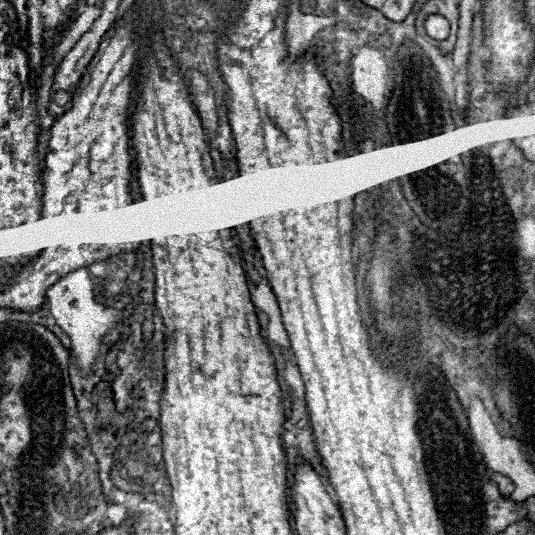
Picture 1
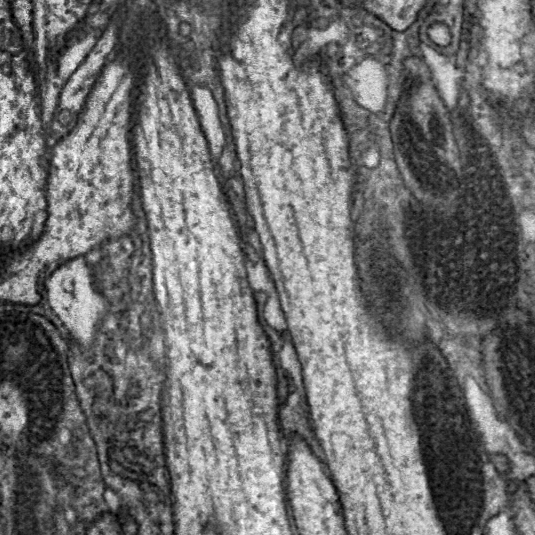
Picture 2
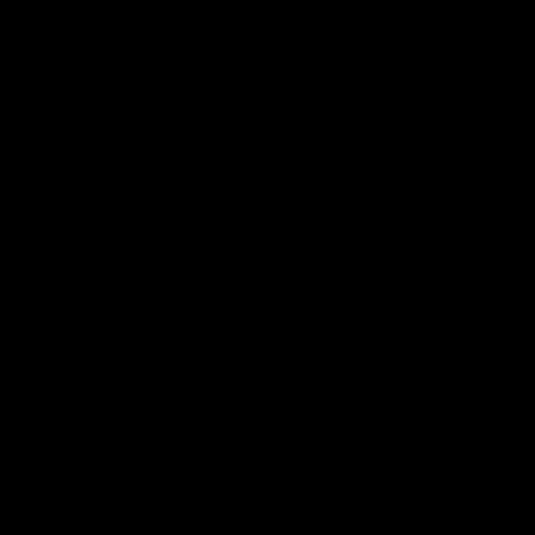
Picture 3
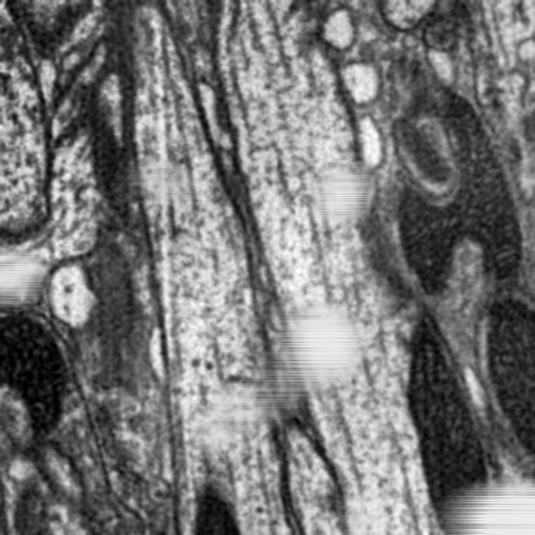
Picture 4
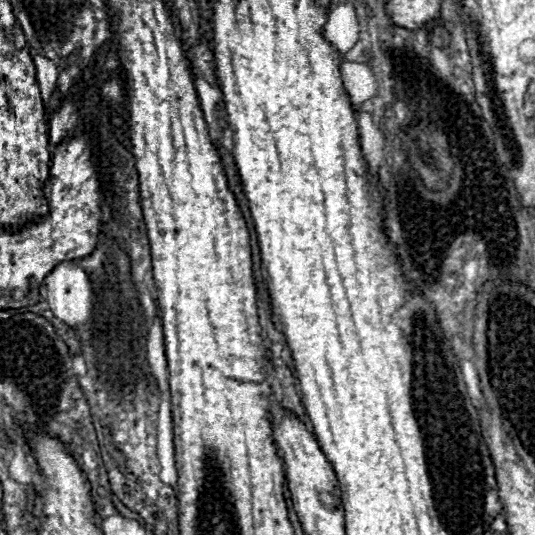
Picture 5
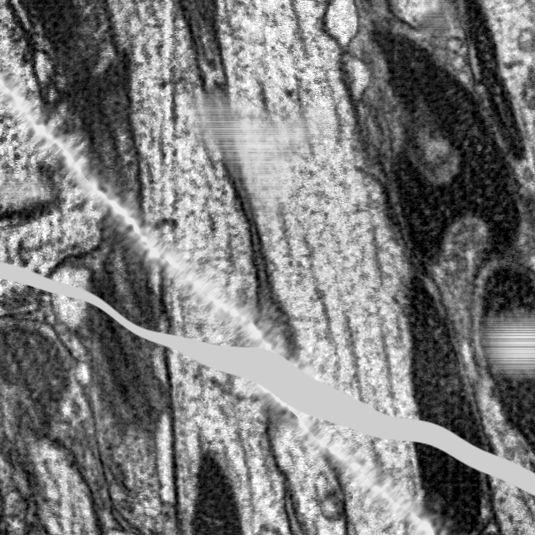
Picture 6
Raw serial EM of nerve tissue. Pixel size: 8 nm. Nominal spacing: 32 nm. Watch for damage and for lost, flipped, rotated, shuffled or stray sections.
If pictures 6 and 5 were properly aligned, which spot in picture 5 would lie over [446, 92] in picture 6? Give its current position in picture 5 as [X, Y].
[447, 102]

